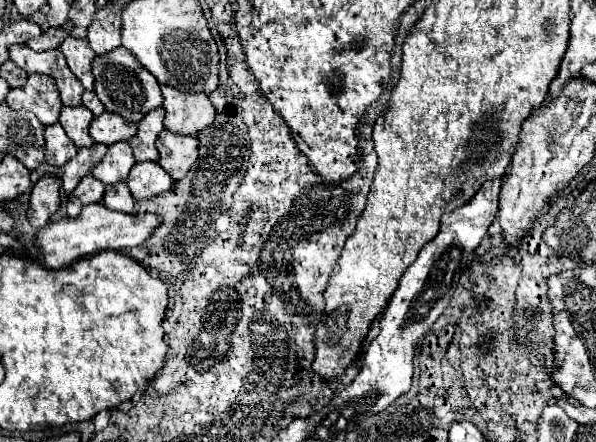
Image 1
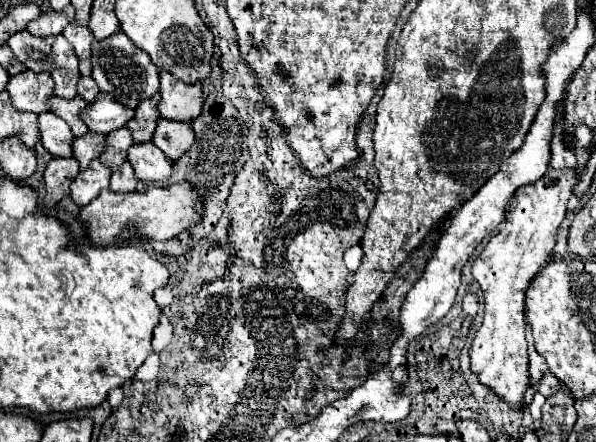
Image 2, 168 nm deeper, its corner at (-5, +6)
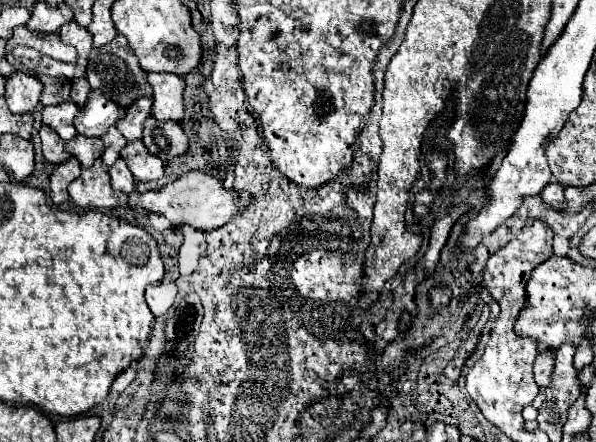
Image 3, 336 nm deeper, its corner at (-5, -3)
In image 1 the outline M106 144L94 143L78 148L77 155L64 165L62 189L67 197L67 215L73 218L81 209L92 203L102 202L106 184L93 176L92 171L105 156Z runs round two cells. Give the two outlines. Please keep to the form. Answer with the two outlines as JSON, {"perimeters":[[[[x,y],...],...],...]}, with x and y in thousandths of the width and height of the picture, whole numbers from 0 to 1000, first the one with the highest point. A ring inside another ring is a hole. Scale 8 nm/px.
{"perimeters":[[[[168,324],[131,335],[129,351],[106,378],[104,428],[109,441],[117,441],[133,410],[154,391],[156,380],[173,362],[180,339],[181,330]]],[[[154,391],[141,398],[126,430],[112,446],[112,486],[122,493],[136,482],[136,473],[154,459],[171,457],[178,434],[178,416],[159,403]]]]}

